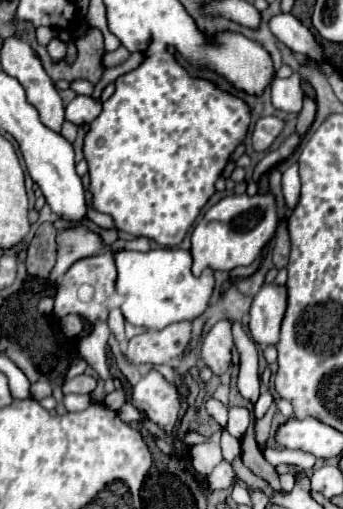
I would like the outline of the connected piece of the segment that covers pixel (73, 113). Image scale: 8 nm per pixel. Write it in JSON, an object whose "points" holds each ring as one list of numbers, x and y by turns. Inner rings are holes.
{"points":[[77,95,67,107,65,107,65,119,75,125,85,125,91,123,93,119,99,117,101,111,101,101,85,95]]}

